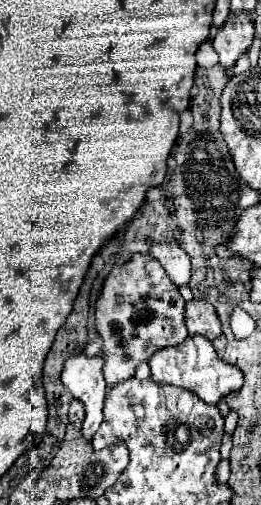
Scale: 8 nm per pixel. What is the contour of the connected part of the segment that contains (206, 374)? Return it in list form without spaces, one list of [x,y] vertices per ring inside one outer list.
[[[199,335],[187,337],[187,341],[181,345],[161,349],[159,353],[151,355],[147,363],[151,369],[151,381],[183,387],[209,405],[217,405],[225,395],[229,395],[231,391],[239,391],[243,385],[243,373],[235,365],[229,365],[223,359],[219,359],[211,341]]]

